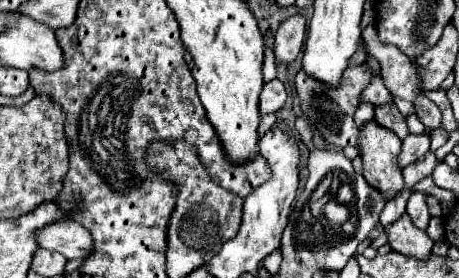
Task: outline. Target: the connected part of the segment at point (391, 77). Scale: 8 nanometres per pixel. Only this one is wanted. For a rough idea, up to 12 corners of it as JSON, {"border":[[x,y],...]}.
{"border":[[363,29],[367,53],[381,65],[387,89],[403,99],[419,95],[419,75],[409,57]]}

